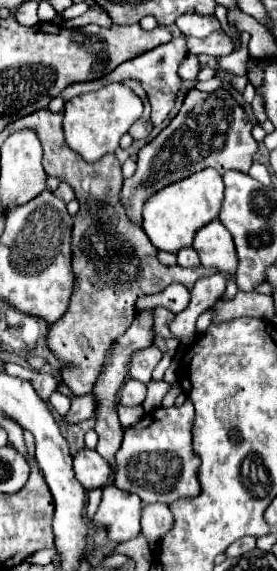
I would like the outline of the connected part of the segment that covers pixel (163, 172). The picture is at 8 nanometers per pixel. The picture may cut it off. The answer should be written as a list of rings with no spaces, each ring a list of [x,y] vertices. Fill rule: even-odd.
[[[221,88],[211,94],[189,90],[181,110],[169,122],[169,126],[163,128],[157,138],[153,138],[147,146],[139,150],[137,172],[123,182],[121,204],[125,206],[127,218],[133,224],[141,224],[143,222],[141,210],[155,192],[203,168],[215,168],[219,174],[225,174],[227,170],[247,172],[253,164],[253,154],[257,152],[257,142],[251,136],[251,128],[253,124],[247,120],[243,108],[235,102],[229,90]],[[213,130],[219,130],[219,132],[213,132]]]

